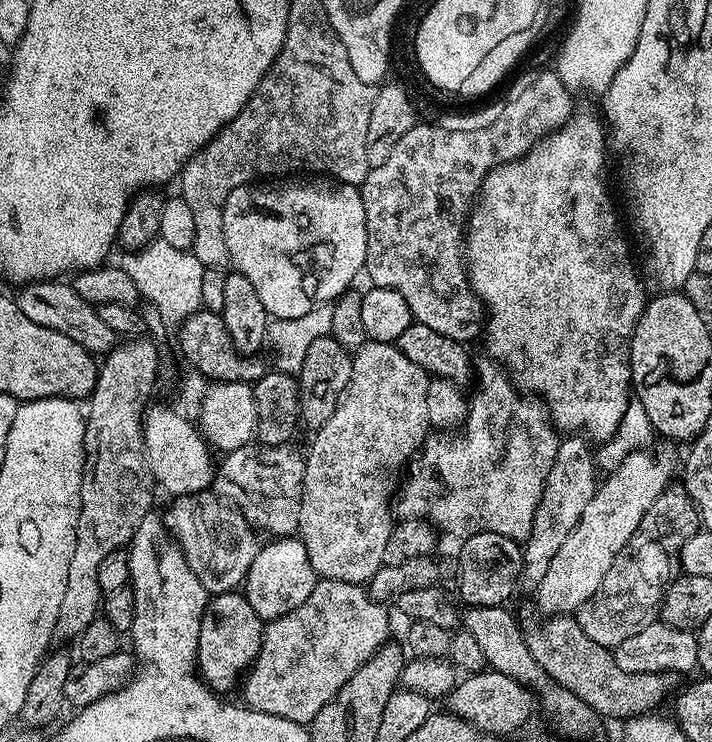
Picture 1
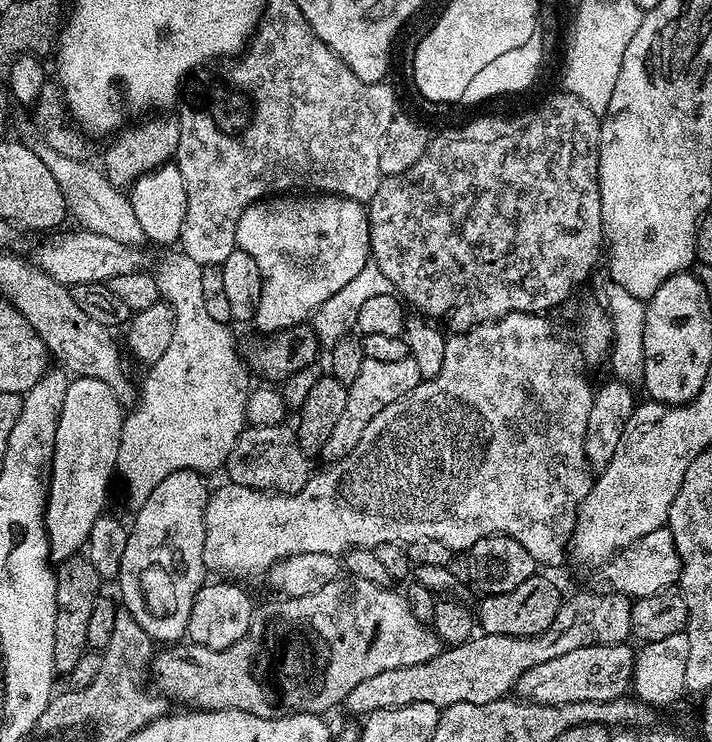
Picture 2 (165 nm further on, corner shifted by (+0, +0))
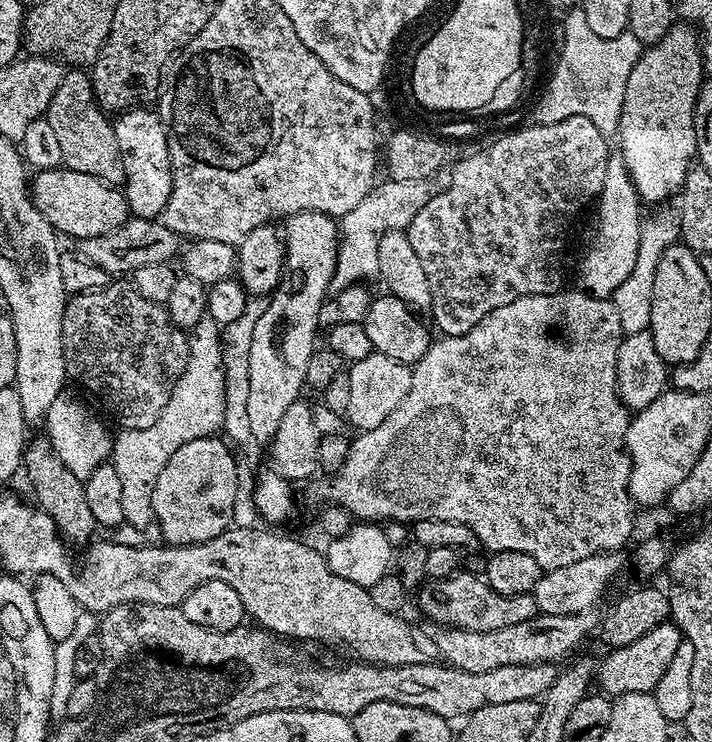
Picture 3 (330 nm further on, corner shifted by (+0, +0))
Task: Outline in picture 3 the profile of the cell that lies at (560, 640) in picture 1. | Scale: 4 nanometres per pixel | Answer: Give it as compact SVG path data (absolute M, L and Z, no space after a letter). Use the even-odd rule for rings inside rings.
M461 570L425 583L418 592L421 610L436 626L462 630L503 630L506 626L518 626L518 622L530 622L530 618L538 615L536 600L531 594L498 594L498 590L488 585L487 579L477 576Z

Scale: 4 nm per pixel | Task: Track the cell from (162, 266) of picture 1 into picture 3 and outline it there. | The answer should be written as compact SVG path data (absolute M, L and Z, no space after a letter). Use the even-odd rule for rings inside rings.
M205 316L190 329L189 361L176 385L169 394L165 409L154 422L145 429L123 429L115 433L112 442L110 462L118 470L122 486L122 514L124 524L132 528L153 527L152 491L158 474L166 466L167 460L180 446L195 439L215 437L223 429L223 411L226 410L226 382L224 381L223 346L221 325Z

